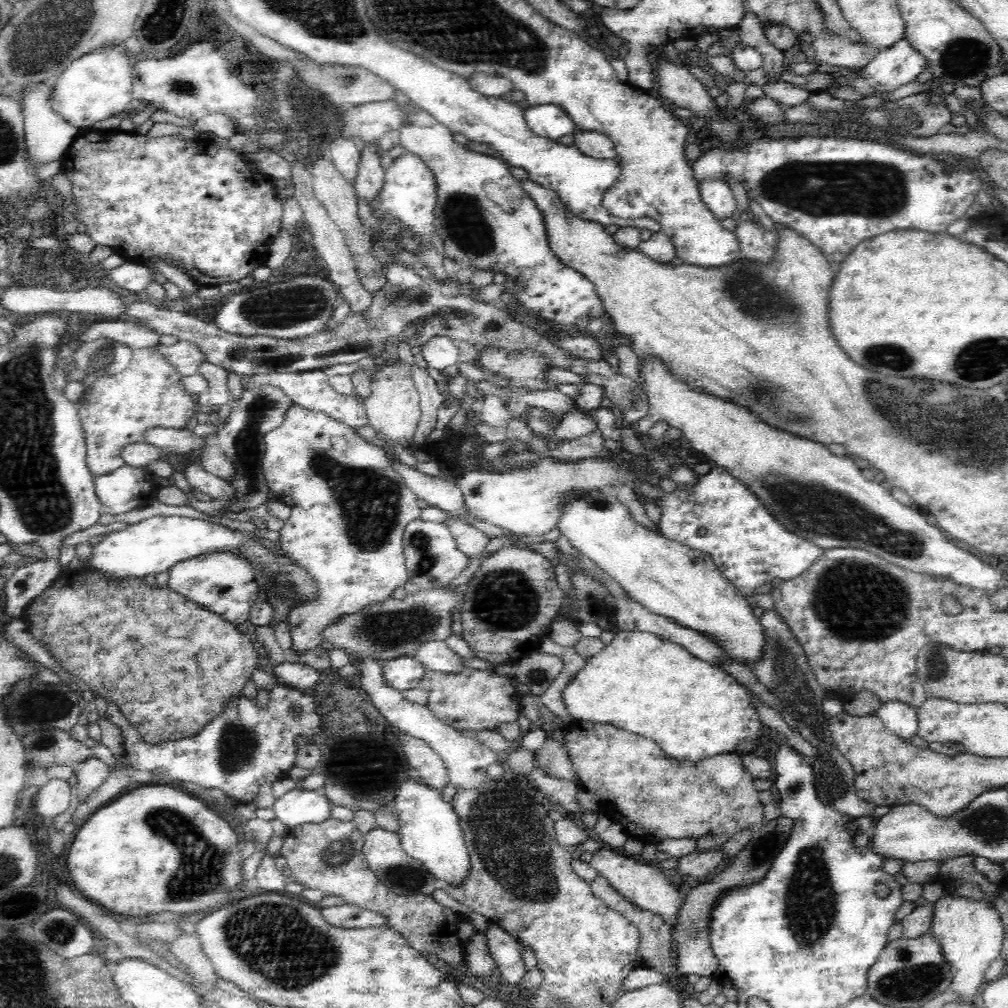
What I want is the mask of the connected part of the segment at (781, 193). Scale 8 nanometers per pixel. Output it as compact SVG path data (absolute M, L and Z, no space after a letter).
M800 137L797 139L784 138L782 140L774 139L756 139L752 141L742 151L720 151L712 149L707 153L702 153L701 157L692 162L695 168L696 180L700 180L704 176L723 177L724 173L730 173L736 179L739 179L747 190L747 196L754 199L762 206L768 217L774 222L784 222L790 224L792 229L796 229L798 233L804 234L812 244L823 250L823 253L831 258L833 252L852 252L852 248L856 248L856 244L863 242L866 238L872 238L876 234L884 234L890 230L908 230L908 228L916 228L916 230L926 230L926 232L934 232L934 228L940 228L942 232L946 230L948 224L952 224L954 220L965 217L965 213L969 206L975 202L974 194L981 188L988 190L986 185L975 177L969 170L960 167L960 169L951 175L948 175L942 166L932 158L926 156L910 156L906 152L900 150L892 150L885 144L874 142L856 142L856 140L848 140L842 137Z

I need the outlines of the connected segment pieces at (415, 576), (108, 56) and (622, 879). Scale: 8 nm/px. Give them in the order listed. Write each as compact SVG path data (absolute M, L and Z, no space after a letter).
M416 519L406 525L403 532L403 553L405 554L405 567L410 582L417 584L421 590L434 590L443 588L450 580L466 569L469 556L456 547L446 525L440 522L428 522Z
M124 45L110 51L94 51L75 60L51 83L46 100L48 110L78 131L82 128L92 130L96 122L124 112L130 105L133 94L132 79L128 74L130 61L132 54Z
M601 849L593 854L591 865L611 881L611 885L632 904L650 911L671 923L680 908L680 890L672 884L659 866L637 860L637 858L614 853L611 849Z

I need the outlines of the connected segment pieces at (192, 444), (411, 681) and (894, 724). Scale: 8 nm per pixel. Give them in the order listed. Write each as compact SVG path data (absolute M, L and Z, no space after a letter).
M158 427L154 431L147 432L146 440L162 450L176 454L186 454L196 450L202 452L207 447L207 439L194 434L192 428L176 430Z
M412 656L394 657L381 664L382 676L386 685L400 692L421 685L423 664Z
M891 699L884 702L876 714L882 723L898 736L902 736L904 740L916 735L917 719L916 712L908 703L898 699Z

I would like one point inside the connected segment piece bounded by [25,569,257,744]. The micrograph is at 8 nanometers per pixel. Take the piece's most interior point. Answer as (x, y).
(170, 665)

